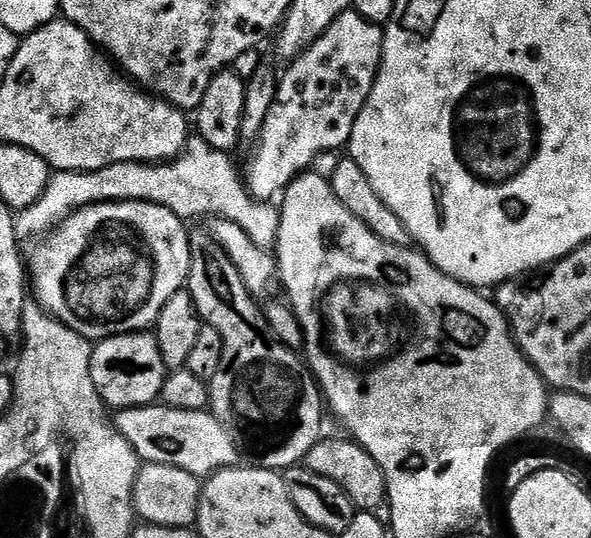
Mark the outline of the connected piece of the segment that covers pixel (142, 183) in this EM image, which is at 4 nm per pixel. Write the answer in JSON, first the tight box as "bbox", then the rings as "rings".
{"bbox":[16,135,280,250],"rings":[[[196,135],[171,163],[127,161],[111,165],[108,169],[98,169],[94,173],[53,172],[38,203],[19,210],[16,230],[21,239],[40,239],[88,205],[103,201],[149,201],[158,207],[166,207],[181,219],[225,217],[230,219],[230,223],[238,223],[238,227],[242,227],[242,231],[246,231],[246,235],[250,235],[250,240],[258,243],[258,247],[275,250],[280,210],[275,204],[256,200],[248,192],[241,170],[240,173],[236,170],[232,158],[231,152],[215,150]]]}

